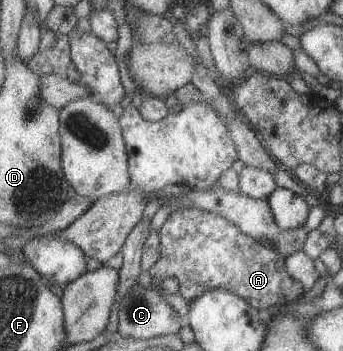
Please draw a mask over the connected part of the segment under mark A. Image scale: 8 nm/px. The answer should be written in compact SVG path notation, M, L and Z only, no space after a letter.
M177 209L167 218L158 235L160 258L148 273L152 279L161 282L177 278L180 284L178 293L188 302L207 291L223 289L262 311L293 303L307 290L287 272L284 256L245 234L223 215L199 209Z

